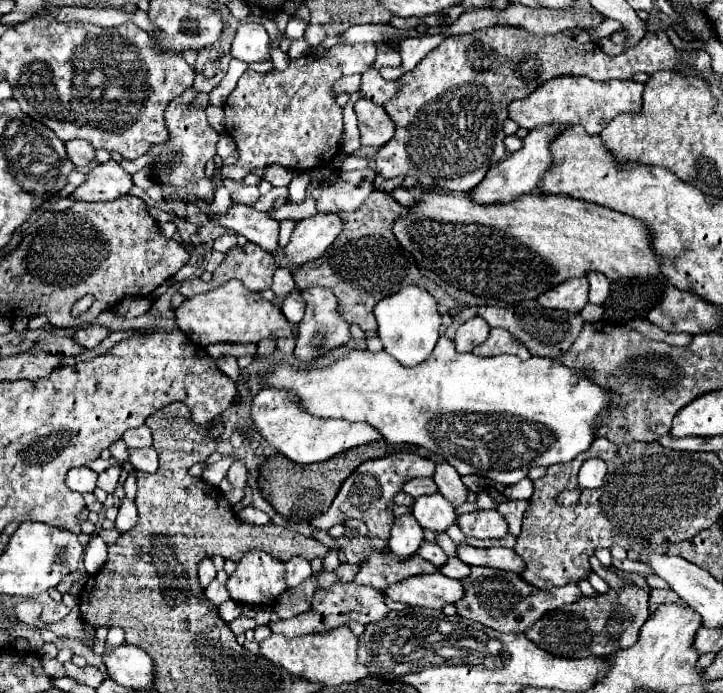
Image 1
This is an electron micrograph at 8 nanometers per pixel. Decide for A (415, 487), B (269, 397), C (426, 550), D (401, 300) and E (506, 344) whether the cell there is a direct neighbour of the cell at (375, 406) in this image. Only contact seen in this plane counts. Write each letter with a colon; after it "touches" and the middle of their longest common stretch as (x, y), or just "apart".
A: apart
B: touches (324, 417)
C: apart
D: touches (416, 364)
E: touches (500, 354)

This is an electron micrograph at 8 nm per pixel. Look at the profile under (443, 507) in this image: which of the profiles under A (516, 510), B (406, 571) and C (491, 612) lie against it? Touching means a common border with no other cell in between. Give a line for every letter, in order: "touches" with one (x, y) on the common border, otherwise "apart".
A: apart
B: apart
C: apart

